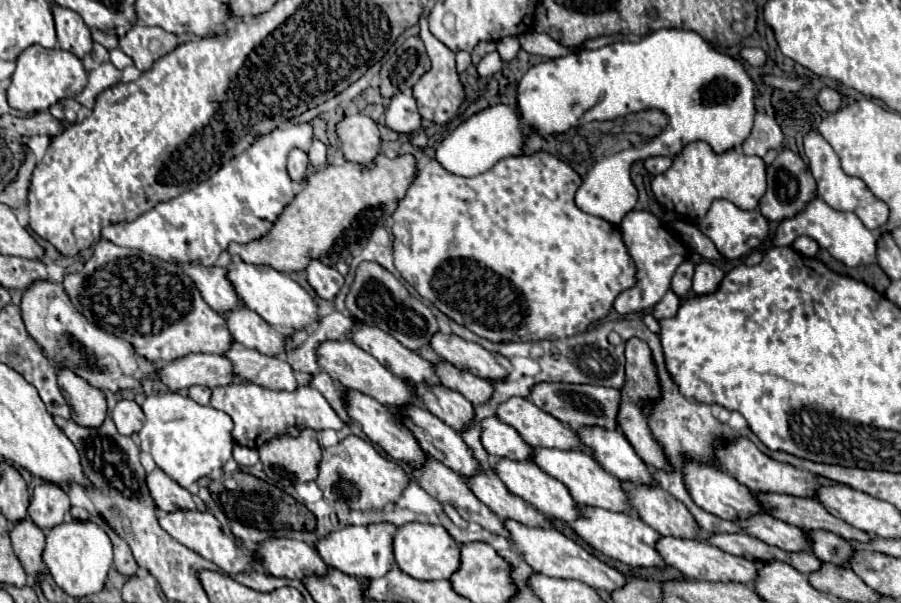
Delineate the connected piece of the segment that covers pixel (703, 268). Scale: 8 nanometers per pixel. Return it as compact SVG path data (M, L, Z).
M704 261L696 267L694 279L692 279L692 291L698 297L708 295L708 293L716 293L722 279L724 279L724 271L720 267Z

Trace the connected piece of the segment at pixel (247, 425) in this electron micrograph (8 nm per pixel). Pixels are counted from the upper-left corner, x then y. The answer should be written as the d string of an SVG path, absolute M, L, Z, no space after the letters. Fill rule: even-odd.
M232 383L232 385L226 385L226 387L212 389L210 405L232 417L234 441L238 445L254 447L254 449L264 445L266 441L270 441L272 437L276 437L280 433L290 431L292 435L296 435L304 427L310 427L314 431L342 429L344 427L344 421L330 407L326 397L310 385L298 387L294 393L286 393L286 391L272 391L272 389L266 389L266 387L254 385L254 383Z

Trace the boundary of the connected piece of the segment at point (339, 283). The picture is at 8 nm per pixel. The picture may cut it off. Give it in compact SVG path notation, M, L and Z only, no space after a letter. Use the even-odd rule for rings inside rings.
M316 259L306 267L306 275L318 297L326 301L334 301L344 287L344 277L334 267L326 267Z

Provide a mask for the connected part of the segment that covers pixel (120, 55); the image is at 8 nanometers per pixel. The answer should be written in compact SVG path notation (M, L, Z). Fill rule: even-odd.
M112 49L110 51L110 63L116 67L116 69L124 69L124 67L132 67L134 61L122 51L122 49Z

